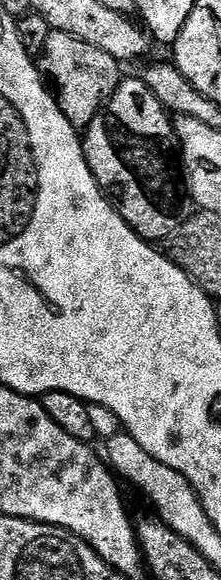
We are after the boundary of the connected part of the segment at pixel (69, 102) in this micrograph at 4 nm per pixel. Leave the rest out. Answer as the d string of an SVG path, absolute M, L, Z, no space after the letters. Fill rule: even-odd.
M50 30L43 52L44 59L43 75L55 92L59 109L63 117L67 117L67 121L71 121L71 125L78 129L89 126L90 121L113 96L123 78L122 64L115 57L111 57L111 53L95 49L95 45L87 45L87 41L71 37L71 33Z

